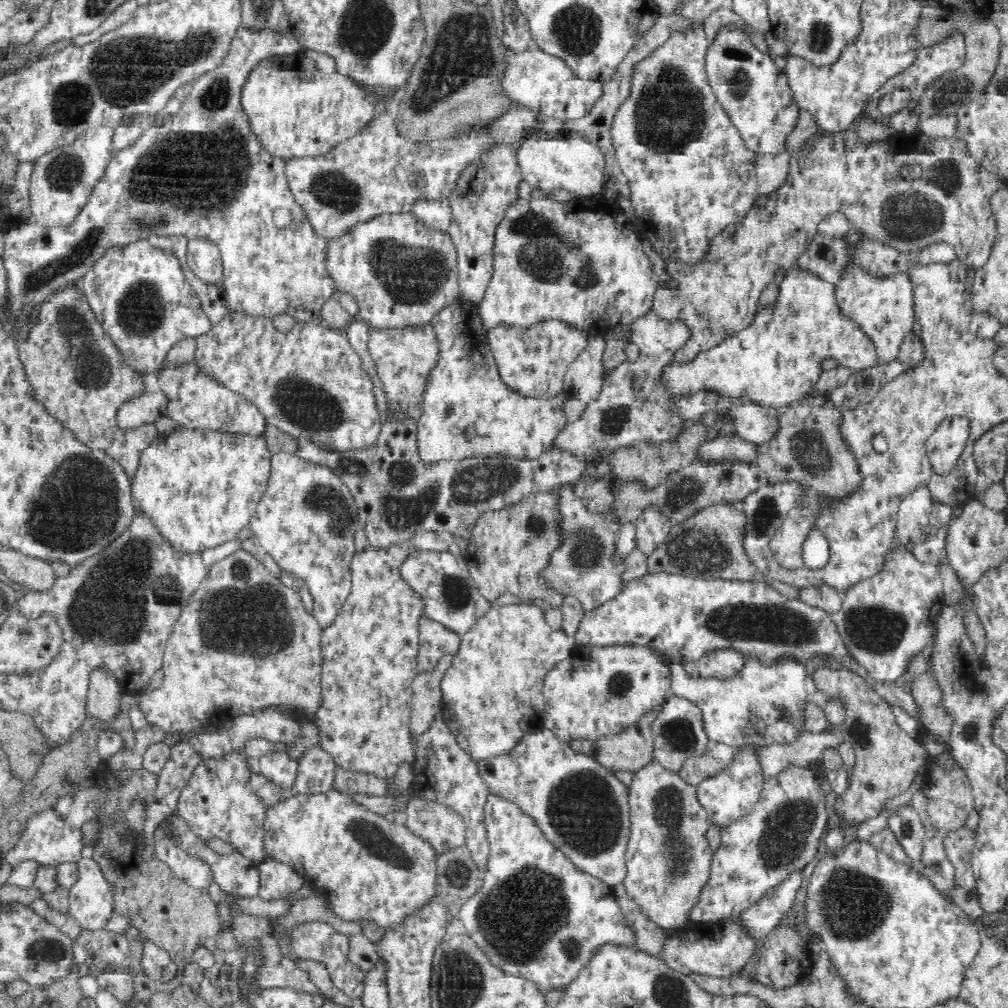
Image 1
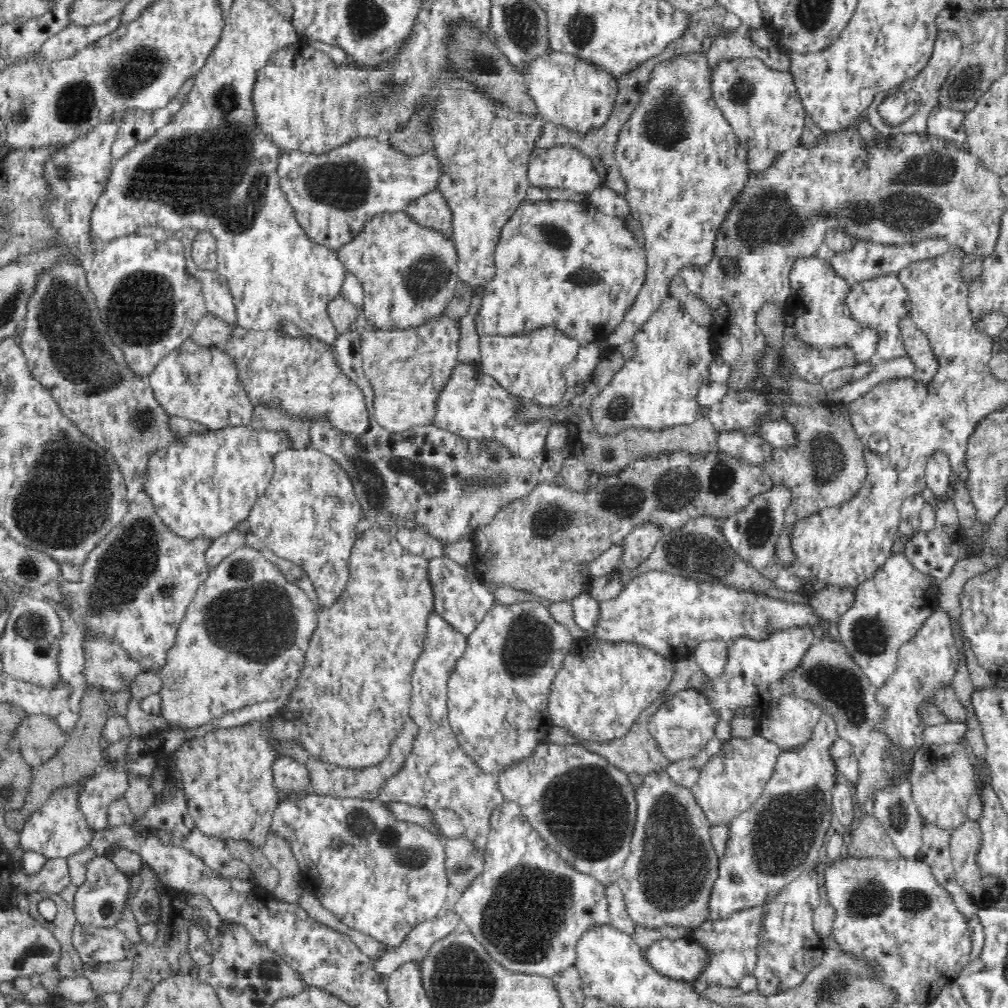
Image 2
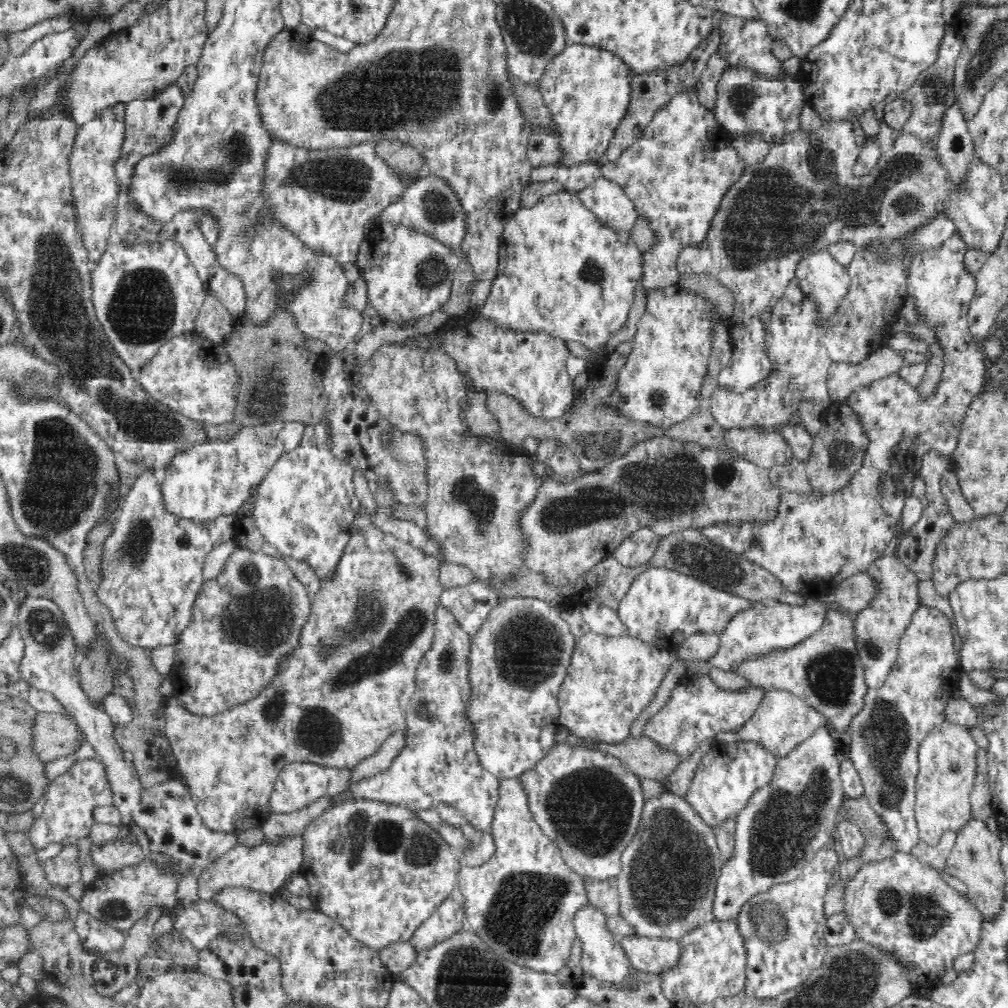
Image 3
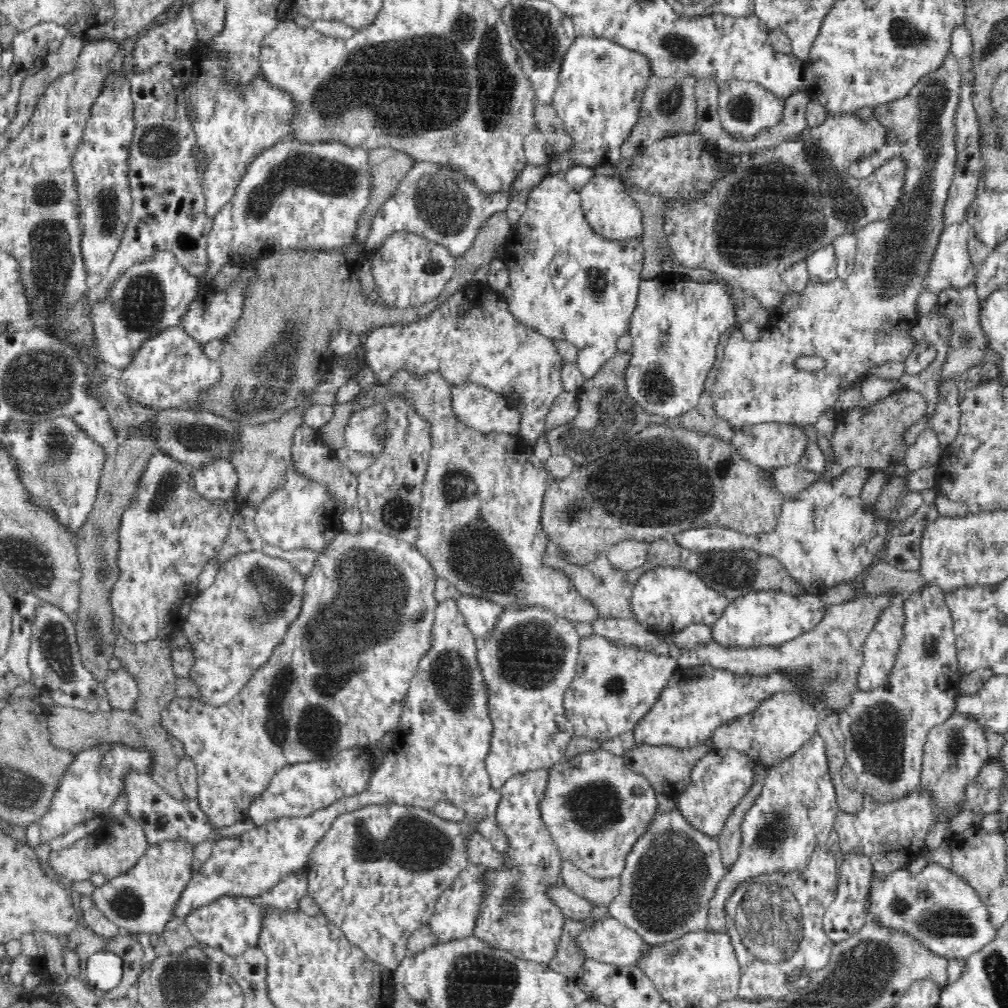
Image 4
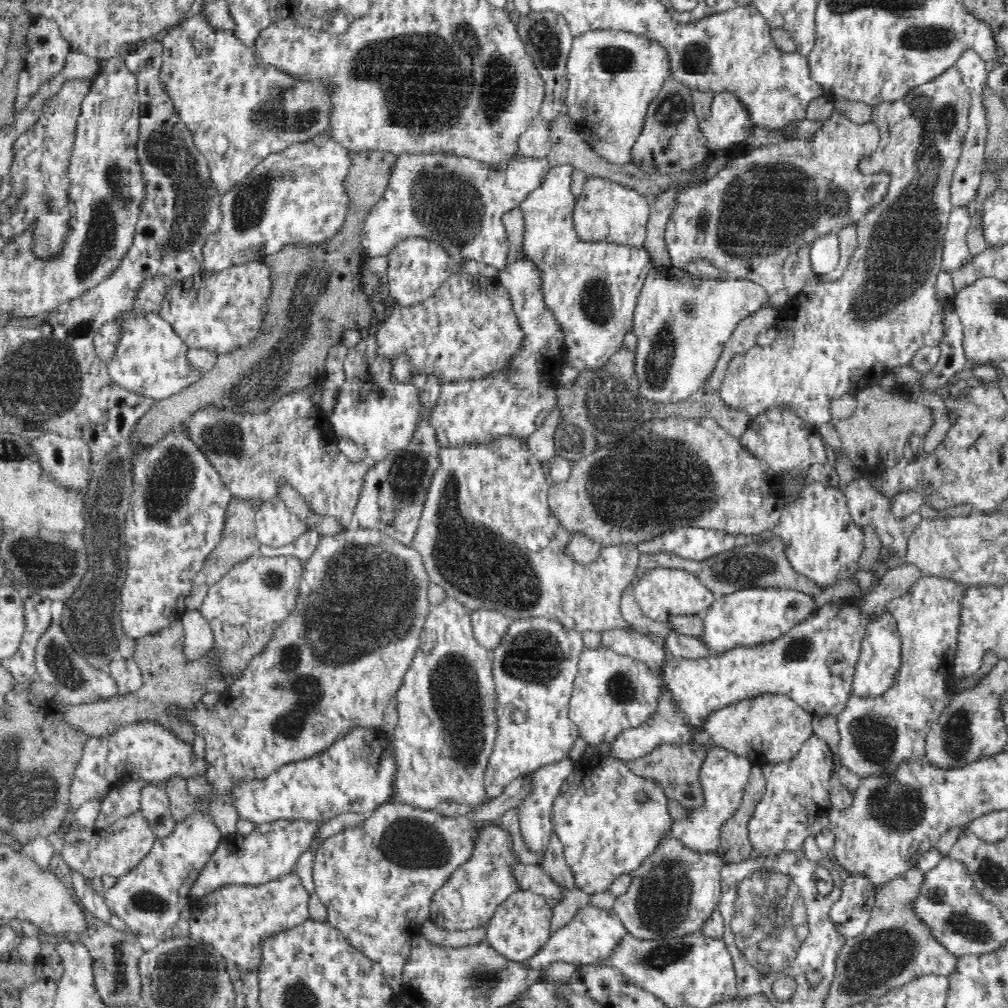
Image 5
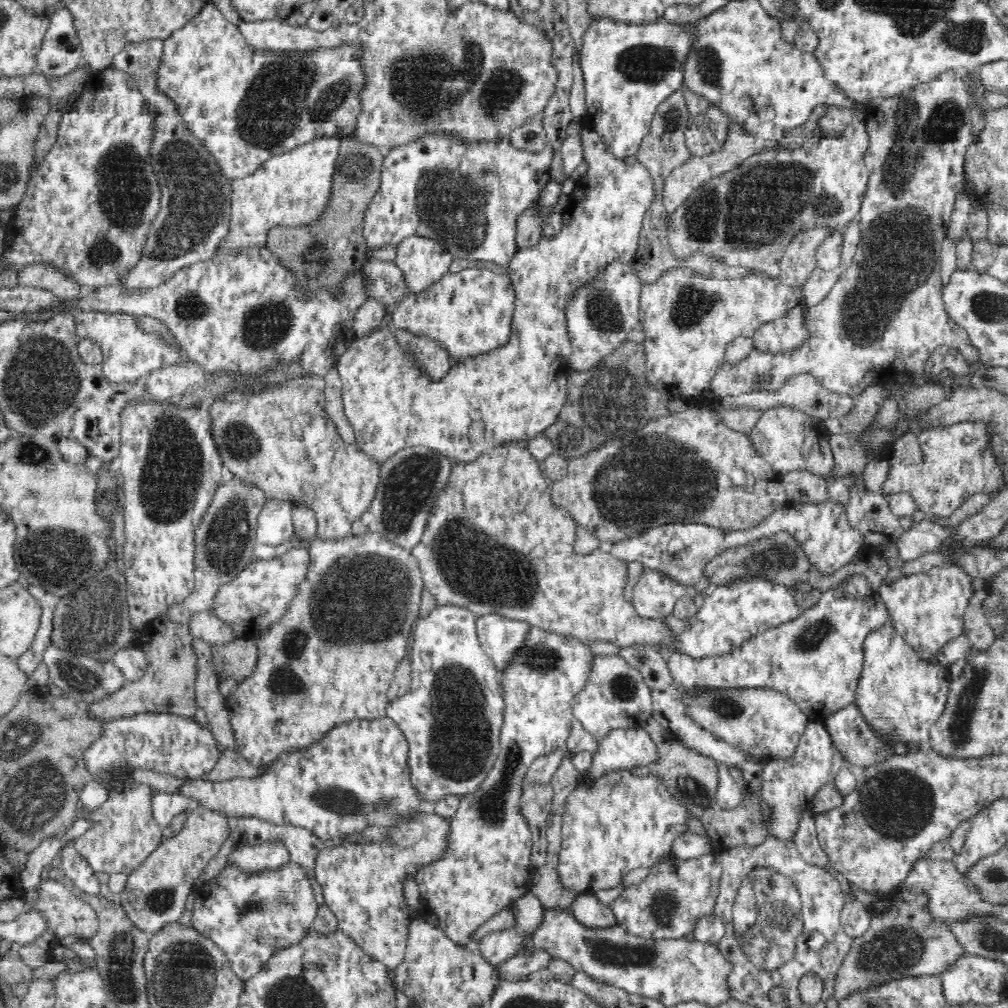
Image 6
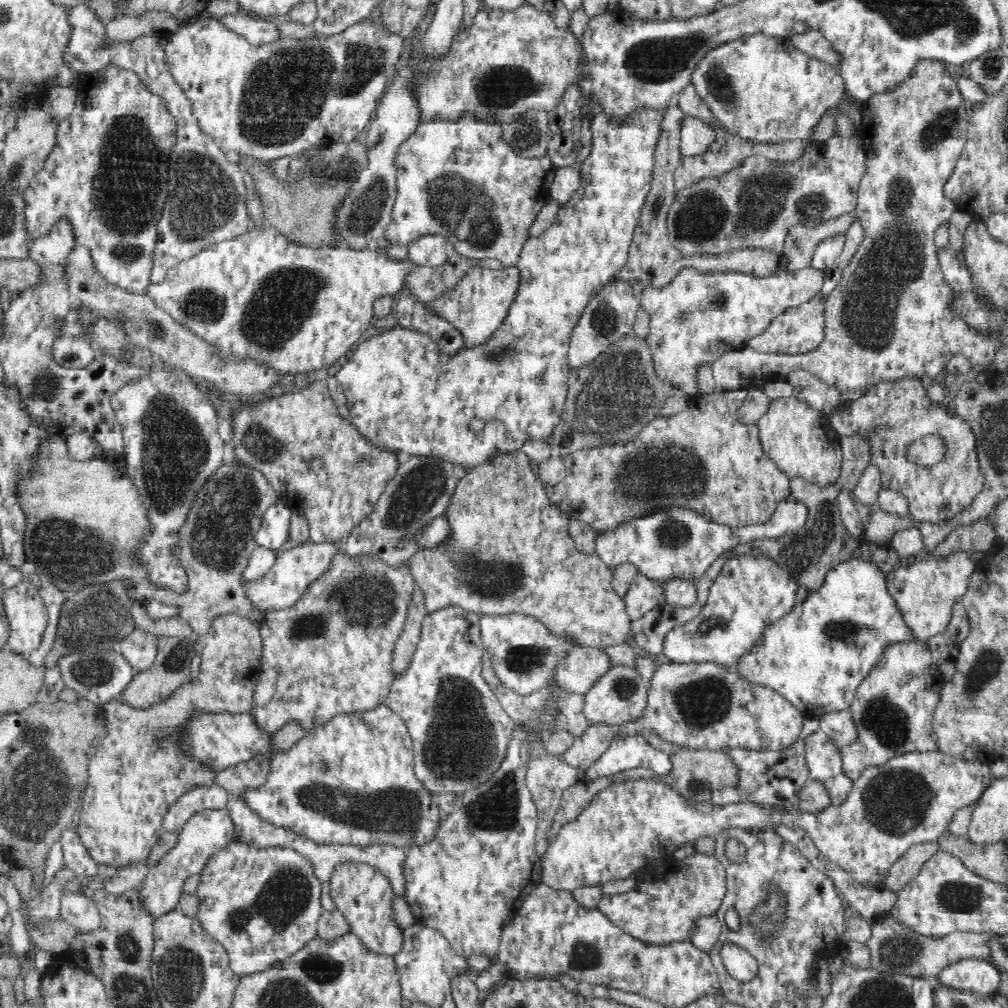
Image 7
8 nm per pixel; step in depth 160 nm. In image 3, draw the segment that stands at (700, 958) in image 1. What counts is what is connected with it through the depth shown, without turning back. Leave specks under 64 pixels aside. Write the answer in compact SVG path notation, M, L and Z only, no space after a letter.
M624 936L622 945L636 971L664 974L680 964L682 947L677 939L644 936Z

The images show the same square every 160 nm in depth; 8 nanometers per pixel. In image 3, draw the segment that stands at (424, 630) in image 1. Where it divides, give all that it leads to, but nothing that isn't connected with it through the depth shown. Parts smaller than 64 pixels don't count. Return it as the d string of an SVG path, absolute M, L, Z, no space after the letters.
M439 607L435 616L433 639L430 648L424 653L419 662L415 675L416 691L408 706L406 748L394 758L392 766L380 772L360 780L356 786L352 786L352 792L344 795L336 795L334 804L348 798L366 798L380 801L386 804L402 805L410 810L432 809L439 805L450 805L460 811L465 821L480 832L490 830L496 806L500 798L501 779L496 778L480 766L476 753L473 751L473 738L471 726L465 720L465 706L469 701L468 663L467 656L470 652L471 635L458 624L454 616L446 609Z

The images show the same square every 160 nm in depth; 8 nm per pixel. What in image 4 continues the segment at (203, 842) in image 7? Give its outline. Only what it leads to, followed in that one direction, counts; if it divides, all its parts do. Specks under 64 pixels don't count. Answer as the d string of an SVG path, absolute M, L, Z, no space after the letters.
M181 840L149 845L144 856L126 872L108 879L96 887L92 895L93 906L123 932L147 933L162 936L166 923L172 919L171 910L180 893L190 880L194 845Z

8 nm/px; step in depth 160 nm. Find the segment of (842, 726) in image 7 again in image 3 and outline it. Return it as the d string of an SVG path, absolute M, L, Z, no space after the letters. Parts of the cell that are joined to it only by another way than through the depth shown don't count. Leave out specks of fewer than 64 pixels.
M924 605L920 606L920 609L915 613L915 616L912 618L911 623L908 625L908 628L900 641L897 660L892 667L892 670L889 672L888 679L881 688L872 689L866 693L864 698L864 701L866 701L864 709L856 716L856 718L854 718L854 722L850 724L851 743L848 748L849 759L853 762L861 778L864 787L863 795L869 800L870 806L881 816L885 826L888 827L889 833L893 839L896 840L897 850L904 854L911 854L912 848L921 841L917 821L915 820L915 778L919 771L919 760L917 757L919 746L924 738L928 736L928 733L931 730L934 730L934 727L943 721L945 706L950 698L952 698L953 692L959 689L960 676L962 676L963 672L959 658L954 650L953 636L949 622L946 615L942 614L940 610Z

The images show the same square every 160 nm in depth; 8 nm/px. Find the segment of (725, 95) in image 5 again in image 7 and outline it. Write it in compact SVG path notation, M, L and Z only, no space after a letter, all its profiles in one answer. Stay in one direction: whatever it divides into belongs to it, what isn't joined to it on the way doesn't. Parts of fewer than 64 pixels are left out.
M686 117L681 126L680 152L682 156L700 156L717 140L717 130L711 122L700 117Z

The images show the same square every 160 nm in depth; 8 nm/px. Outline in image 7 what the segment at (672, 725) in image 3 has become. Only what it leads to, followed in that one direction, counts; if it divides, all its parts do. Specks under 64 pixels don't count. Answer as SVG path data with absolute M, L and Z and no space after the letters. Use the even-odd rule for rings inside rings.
M854 557L828 572L822 589L809 591L804 602L777 622L769 624L753 642L749 651L742 653L733 670L746 680L778 691L809 718L819 718L829 712L850 709L856 690L881 655L881 650L894 641L913 639L905 627L896 603L886 589L886 576L876 564ZM616 733L598 760L584 771L583 779L620 777L624 770L630 768L650 768L661 776L671 769L671 760L664 751L650 745L640 733Z

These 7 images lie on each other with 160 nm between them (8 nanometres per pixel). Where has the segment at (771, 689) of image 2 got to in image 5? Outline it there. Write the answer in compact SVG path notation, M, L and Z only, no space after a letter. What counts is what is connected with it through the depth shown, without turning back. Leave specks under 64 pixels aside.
M785 588L740 589L717 596L710 611L702 616L702 641L713 651L724 653L736 647L768 644L788 634L796 624L808 621L819 609L812 595Z

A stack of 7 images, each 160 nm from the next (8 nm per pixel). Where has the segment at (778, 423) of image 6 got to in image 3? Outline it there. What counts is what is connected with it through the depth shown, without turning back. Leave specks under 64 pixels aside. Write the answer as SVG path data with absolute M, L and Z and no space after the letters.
M734 427L724 434L723 445L746 462L764 469L774 465L786 467L793 456L792 449L775 428Z

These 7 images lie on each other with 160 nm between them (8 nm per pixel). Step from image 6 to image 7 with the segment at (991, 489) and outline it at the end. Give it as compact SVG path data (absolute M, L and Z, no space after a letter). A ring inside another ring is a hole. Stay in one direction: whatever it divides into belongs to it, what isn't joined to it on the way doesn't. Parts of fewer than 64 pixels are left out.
M904 377L893 379L886 383L878 383L866 390L864 396L850 404L850 408L833 411L829 416L832 428L838 434L851 435L855 432L870 433L872 443L871 460L878 465L884 489L896 489L902 492L908 499L909 512L917 522L941 523L955 517L962 512L969 502L981 492L985 482L981 472L976 452L976 439L972 427L965 420L945 408L944 404L931 404L931 399L925 396L926 381L916 377ZM922 436L937 436L943 440L946 448L944 458L929 467L916 465L908 462L905 457L906 445Z

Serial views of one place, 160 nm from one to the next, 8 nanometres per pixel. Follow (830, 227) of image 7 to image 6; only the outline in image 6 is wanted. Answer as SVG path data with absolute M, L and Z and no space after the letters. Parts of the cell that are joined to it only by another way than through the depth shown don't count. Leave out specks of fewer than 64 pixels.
M812 228L792 238L780 260L778 279L784 286L798 288L805 284L816 268L816 249L830 231L828 228Z

